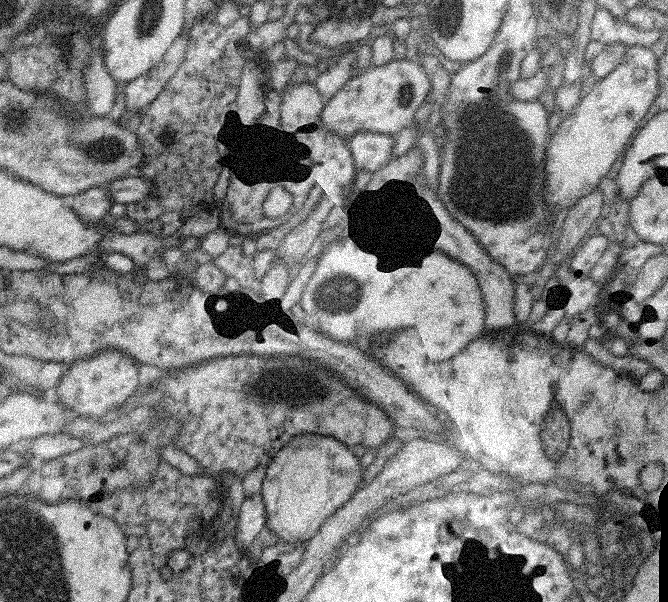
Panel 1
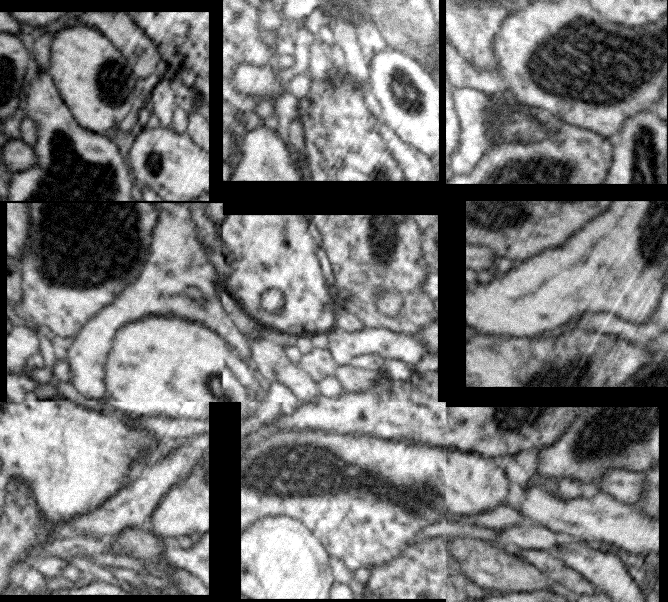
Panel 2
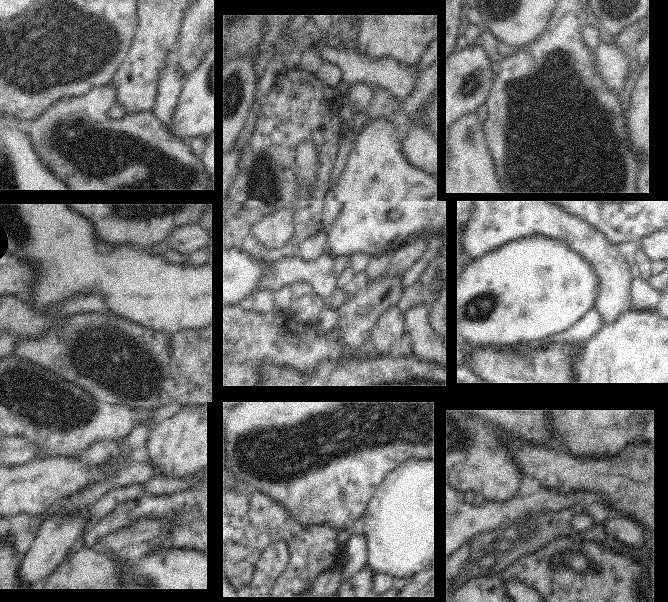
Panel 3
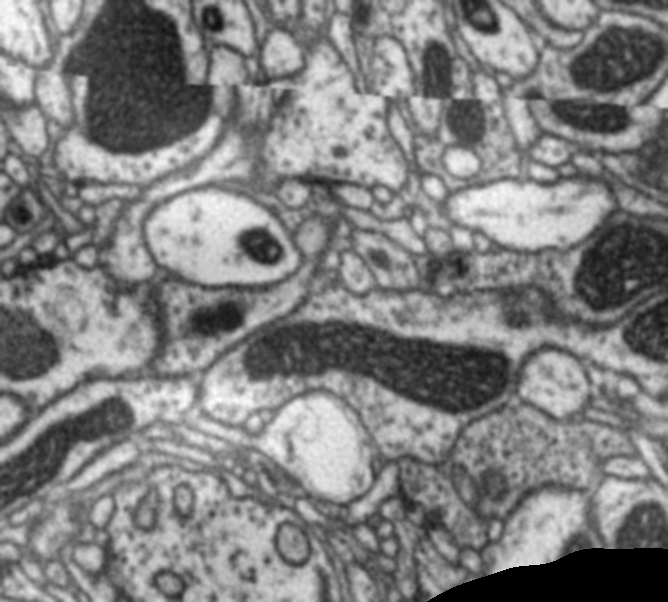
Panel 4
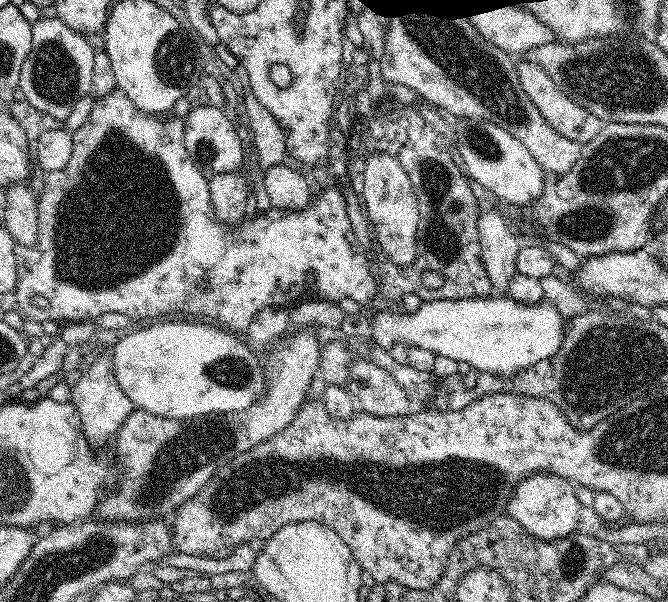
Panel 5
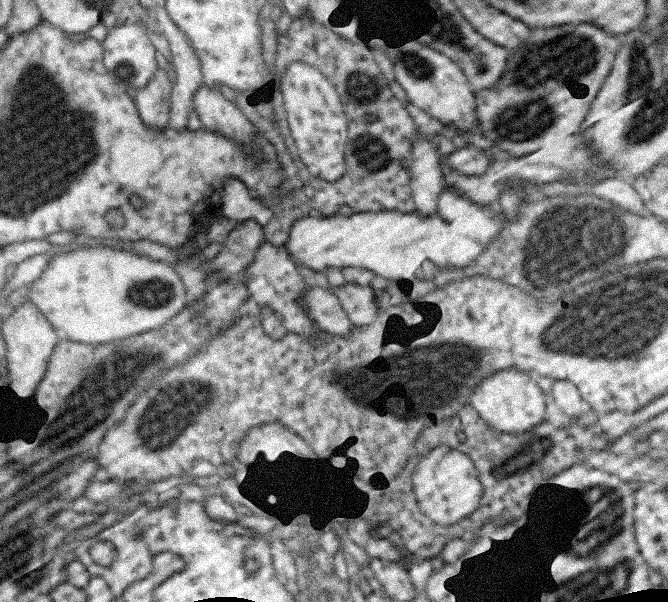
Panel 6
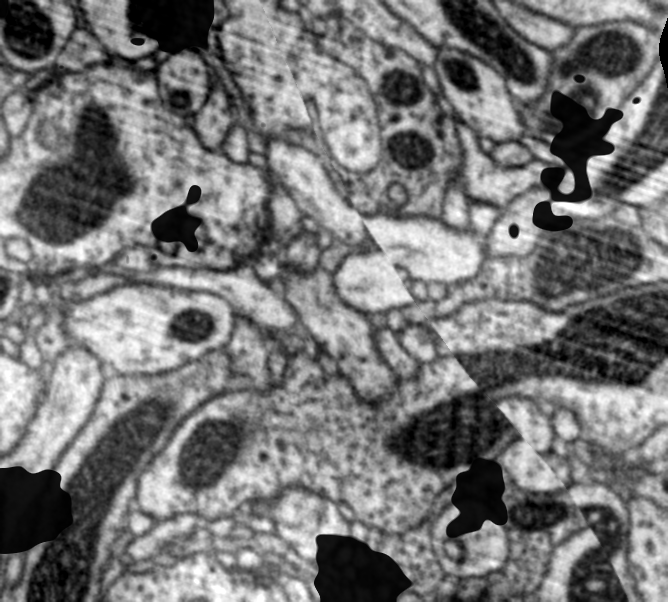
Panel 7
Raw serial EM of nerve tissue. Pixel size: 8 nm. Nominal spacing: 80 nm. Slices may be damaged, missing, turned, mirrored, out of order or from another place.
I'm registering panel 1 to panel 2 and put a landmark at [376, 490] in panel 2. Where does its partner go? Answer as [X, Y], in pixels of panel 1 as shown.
[210, 407]

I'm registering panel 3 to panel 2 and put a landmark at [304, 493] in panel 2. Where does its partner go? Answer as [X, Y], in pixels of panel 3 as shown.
[388, 441]

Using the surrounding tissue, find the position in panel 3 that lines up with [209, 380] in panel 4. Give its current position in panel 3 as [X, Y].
[522, 460]

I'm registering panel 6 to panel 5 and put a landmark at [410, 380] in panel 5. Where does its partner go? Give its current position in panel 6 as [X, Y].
[340, 292]

